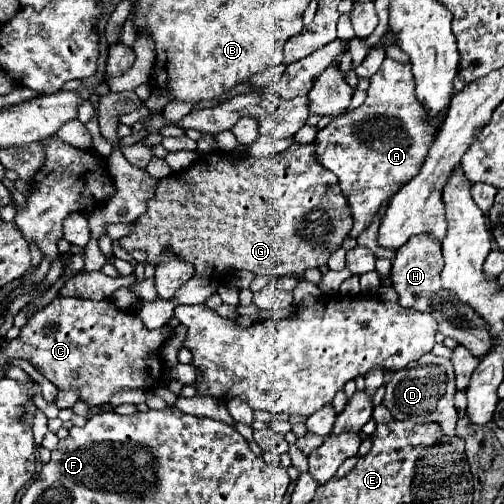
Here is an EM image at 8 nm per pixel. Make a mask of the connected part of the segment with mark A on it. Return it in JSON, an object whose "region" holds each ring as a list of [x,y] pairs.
{"region":[[[385,58],[381,68],[371,76],[367,100],[359,108],[339,114],[333,122],[319,130],[315,138],[315,154],[317,160],[339,178],[341,192],[351,206],[351,238],[357,238],[369,226],[369,222],[373,222],[379,208],[387,204],[393,194],[397,194],[399,188],[421,170],[443,120],[445,114],[431,122],[429,114],[415,98],[411,64]]]}

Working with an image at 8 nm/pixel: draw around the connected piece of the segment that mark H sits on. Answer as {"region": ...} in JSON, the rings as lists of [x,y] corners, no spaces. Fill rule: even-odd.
{"region":[[[427,234],[413,236],[413,238],[409,238],[407,244],[403,244],[397,250],[397,256],[393,260],[393,270],[391,270],[391,286],[399,294],[401,306],[409,306],[419,312],[427,310],[437,320],[439,332],[443,336],[455,338],[459,344],[463,344],[467,350],[471,350],[471,354],[481,358],[481,334],[489,336],[489,330],[467,304],[459,302],[453,294],[449,294],[441,288],[441,280],[439,280],[441,268],[443,268],[441,244],[437,244]],[[425,304],[427,304],[427,308],[425,308]]]}

